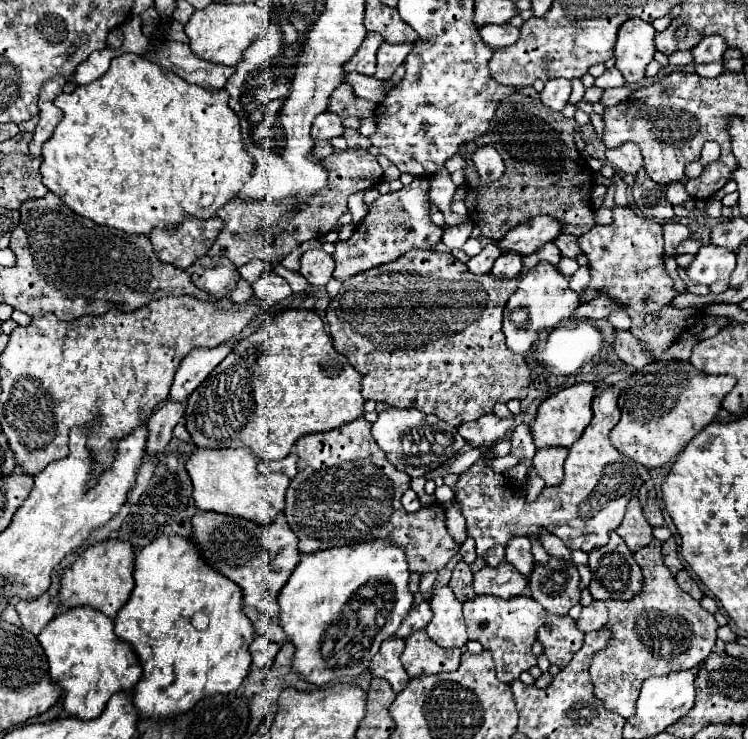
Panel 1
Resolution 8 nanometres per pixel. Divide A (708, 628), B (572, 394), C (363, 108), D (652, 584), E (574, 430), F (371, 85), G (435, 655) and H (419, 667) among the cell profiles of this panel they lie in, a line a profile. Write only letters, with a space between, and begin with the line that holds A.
A D
B E
C
F
G H

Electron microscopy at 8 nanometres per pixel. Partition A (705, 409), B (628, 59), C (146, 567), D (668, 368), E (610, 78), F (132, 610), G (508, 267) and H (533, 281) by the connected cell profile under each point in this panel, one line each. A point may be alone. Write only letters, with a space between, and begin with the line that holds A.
A D
B
C F
E
G
H

